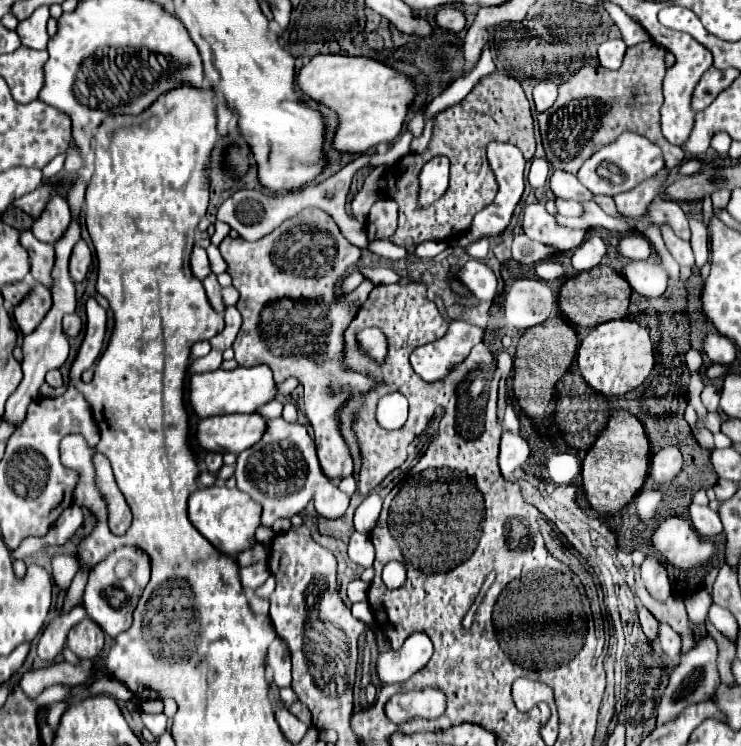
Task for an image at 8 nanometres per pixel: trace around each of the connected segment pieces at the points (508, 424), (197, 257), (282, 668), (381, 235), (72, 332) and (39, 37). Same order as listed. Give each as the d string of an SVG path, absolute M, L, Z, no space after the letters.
M508 405L505 410L505 414L503 417L503 426L505 430L509 430L512 432L520 431L519 416L511 405Z
M194 246L190 264L192 264L192 272L194 272L194 276L198 276L198 280L204 280L210 274L210 262L208 262L208 256L206 256L204 248Z
M276 638L272 644L270 644L270 650L268 650L268 666L272 668L274 672L274 684L278 688L286 688L290 686L290 652L286 648L286 644Z
M378 200L370 210L367 218L368 242L386 240L396 232L398 222L398 204L394 200Z
M70 314L70 316L64 318L64 324L62 326L64 326L64 334L66 336L76 338L80 334L80 330L82 330L82 320L80 320L78 314Z
M42 6L30 18L26 18L24 22L18 24L16 32L18 32L24 46L30 46L34 50L46 50L46 44L48 44L46 22L48 22L48 18L50 18L48 8Z

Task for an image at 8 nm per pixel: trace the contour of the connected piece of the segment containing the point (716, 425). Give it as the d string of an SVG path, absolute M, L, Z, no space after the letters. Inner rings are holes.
M710 412L705 418L705 426L715 437L716 434L722 433L721 428L722 419L718 412Z

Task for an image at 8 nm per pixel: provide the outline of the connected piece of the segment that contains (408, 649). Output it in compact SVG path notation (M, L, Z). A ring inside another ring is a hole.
M412 634L400 650L378 656L378 678L384 684L406 682L420 672L432 656L432 644L426 634Z

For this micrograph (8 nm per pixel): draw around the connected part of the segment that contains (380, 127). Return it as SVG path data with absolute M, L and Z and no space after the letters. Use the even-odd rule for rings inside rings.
M318 54L300 70L298 86L316 102L338 112L340 126L334 146L342 152L366 152L380 142L392 142L412 112L416 82L392 66L368 56Z

